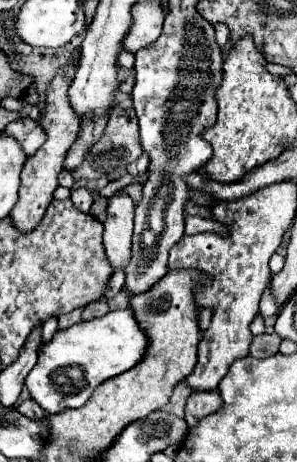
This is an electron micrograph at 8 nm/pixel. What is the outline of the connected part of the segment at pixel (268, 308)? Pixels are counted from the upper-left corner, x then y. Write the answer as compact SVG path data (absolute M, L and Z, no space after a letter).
M266 288L266 292L262 294L262 300L260 300L260 314L262 314L264 318L278 314L278 306L274 304L274 298L272 298L272 294L270 294L270 288Z

